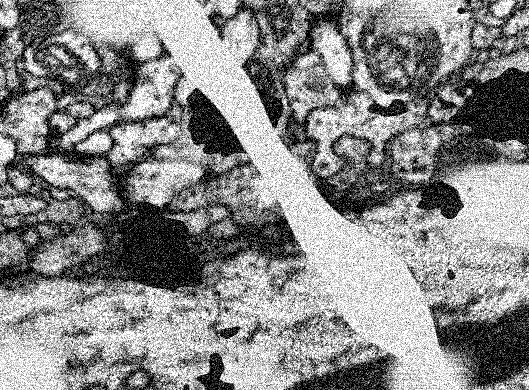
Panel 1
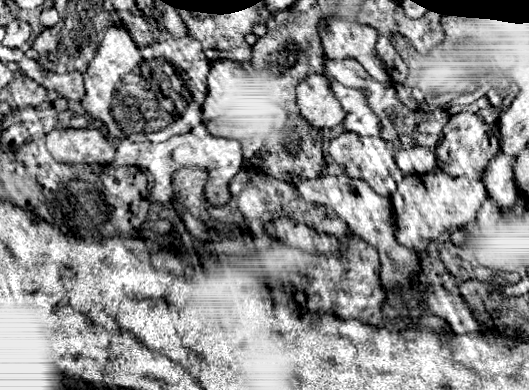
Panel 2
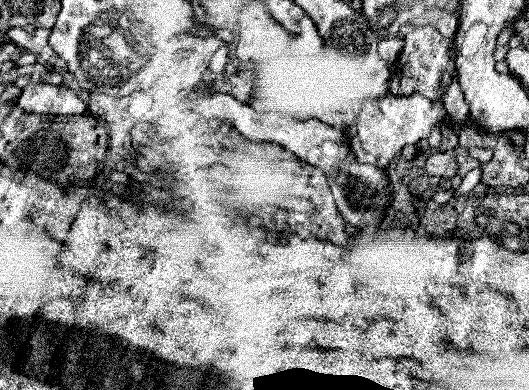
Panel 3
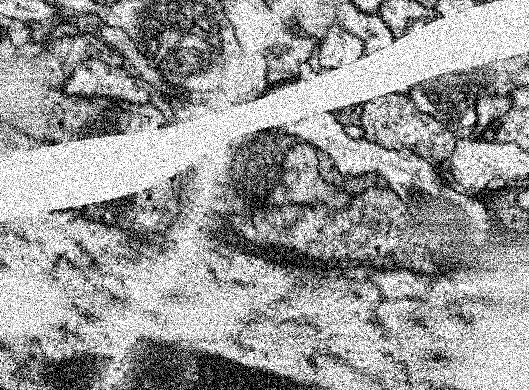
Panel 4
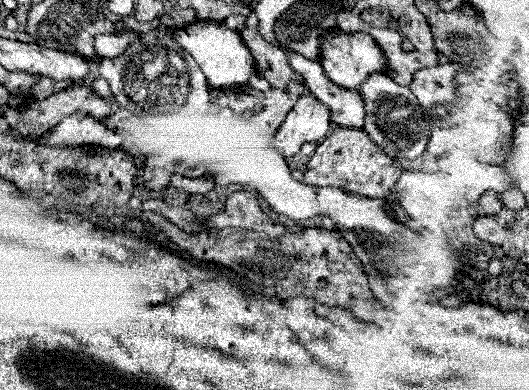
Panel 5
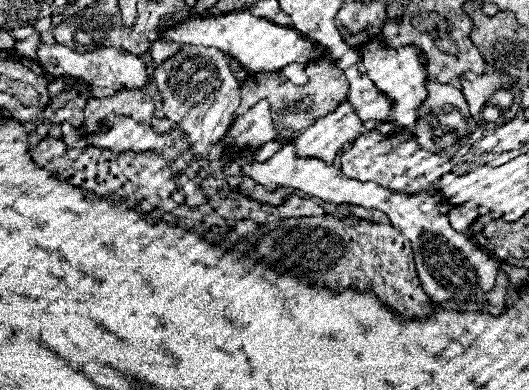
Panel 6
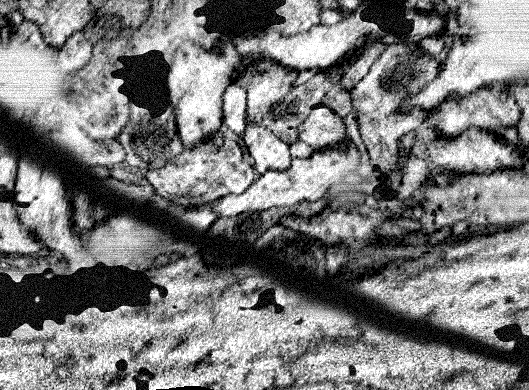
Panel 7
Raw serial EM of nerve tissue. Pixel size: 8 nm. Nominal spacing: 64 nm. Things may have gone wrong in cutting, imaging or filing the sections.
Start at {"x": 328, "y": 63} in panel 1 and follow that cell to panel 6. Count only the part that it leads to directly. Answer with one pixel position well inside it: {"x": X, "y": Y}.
{"x": 264, "y": 48}

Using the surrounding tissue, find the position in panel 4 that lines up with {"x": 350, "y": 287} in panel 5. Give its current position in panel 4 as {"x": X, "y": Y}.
{"x": 405, "y": 249}

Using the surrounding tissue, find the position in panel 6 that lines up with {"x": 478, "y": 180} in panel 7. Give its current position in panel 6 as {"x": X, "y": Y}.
{"x": 123, "y": 161}

